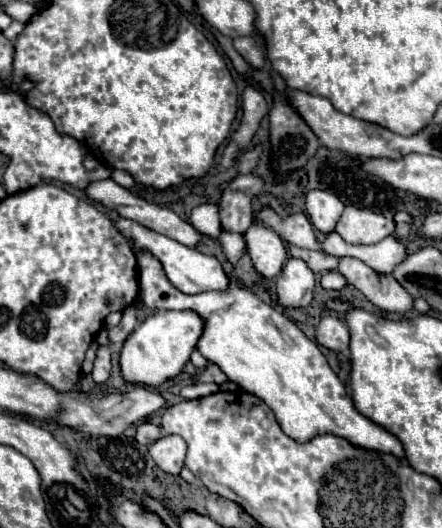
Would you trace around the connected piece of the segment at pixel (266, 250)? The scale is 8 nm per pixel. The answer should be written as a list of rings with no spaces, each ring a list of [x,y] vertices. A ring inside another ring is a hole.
[[[254,223],[248,229],[248,255],[254,261],[254,269],[264,277],[276,277],[282,263],[288,259],[286,245],[272,229]]]

